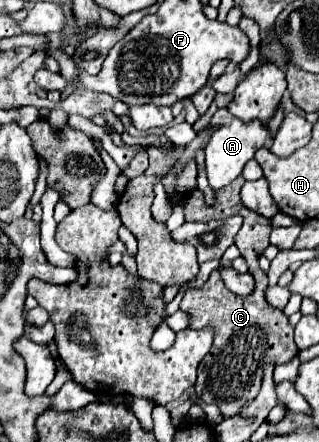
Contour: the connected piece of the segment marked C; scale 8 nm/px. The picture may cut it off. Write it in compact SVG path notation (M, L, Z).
M242 177L232 181L232 185L226 185L224 189L216 191L216 203L206 205L204 193L200 189L194 189L186 195L186 219L188 221L210 221L210 219L226 219L232 217L232 213L238 213L244 217L242 229L236 235L236 247L240 249L240 255L248 263L250 275L256 279L256 287L250 295L240 297L232 291L228 291L214 269L208 277L208 281L198 289L188 289L184 293L184 299L180 303L180 309L190 313L192 329L202 329L206 325L214 327L214 343L210 353L202 359L198 367L198 381L194 385L196 395L204 403L214 403L220 407L224 417L232 417L240 413L262 387L264 377L264 365L282 365L292 361L298 355L296 343L292 341L294 327L290 325L284 311L268 305L266 301L266 289L268 289L268 277L258 265L258 257L268 247L268 237L272 231L272 223L266 217L260 217L256 211L248 211L240 201L240 189L242 189Z

